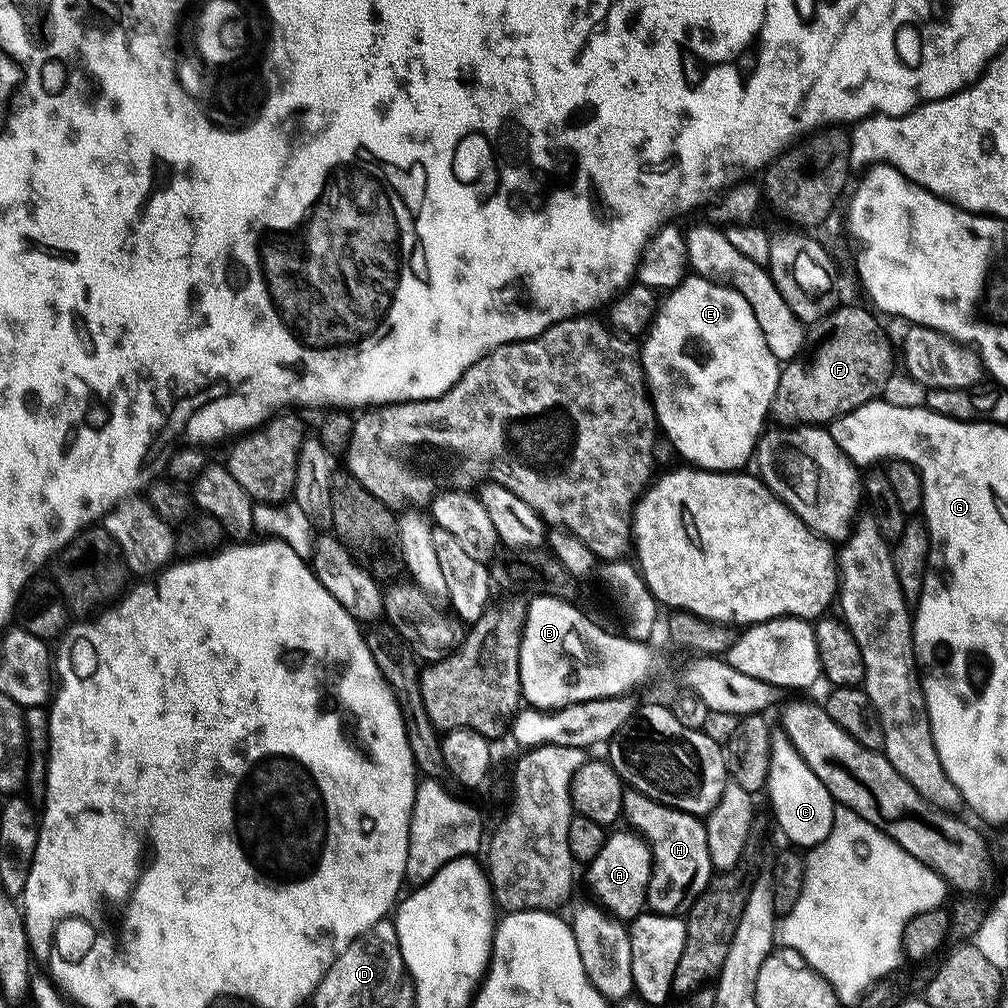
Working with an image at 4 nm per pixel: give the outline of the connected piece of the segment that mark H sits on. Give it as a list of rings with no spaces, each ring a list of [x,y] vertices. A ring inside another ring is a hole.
[[[631,790],[624,795],[622,814],[633,824],[629,825],[643,836],[652,851],[652,880],[648,884],[647,907],[663,916],[675,916],[691,908],[714,875],[710,846],[706,846],[704,820]]]

